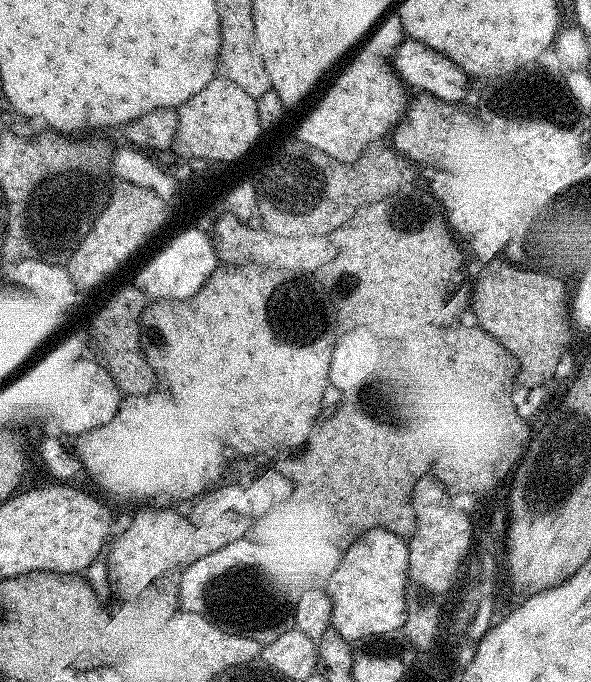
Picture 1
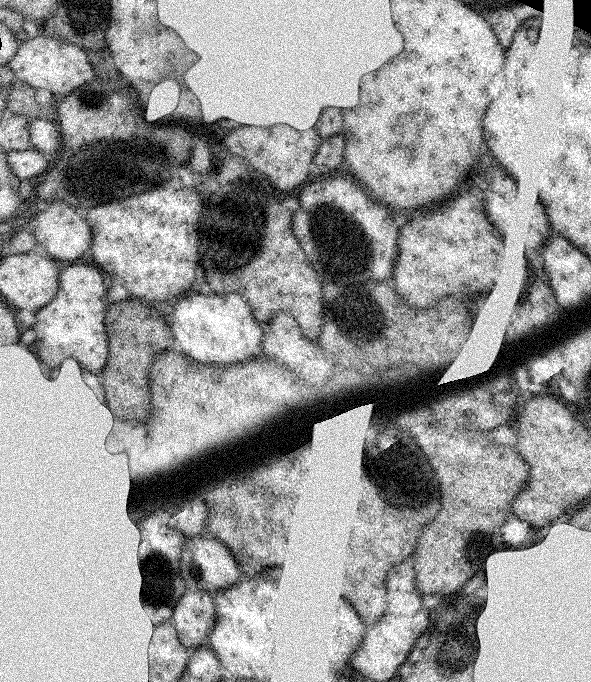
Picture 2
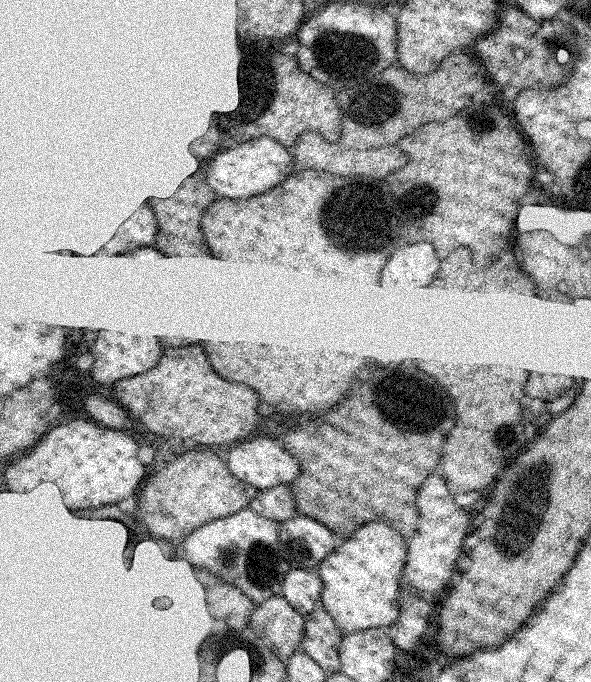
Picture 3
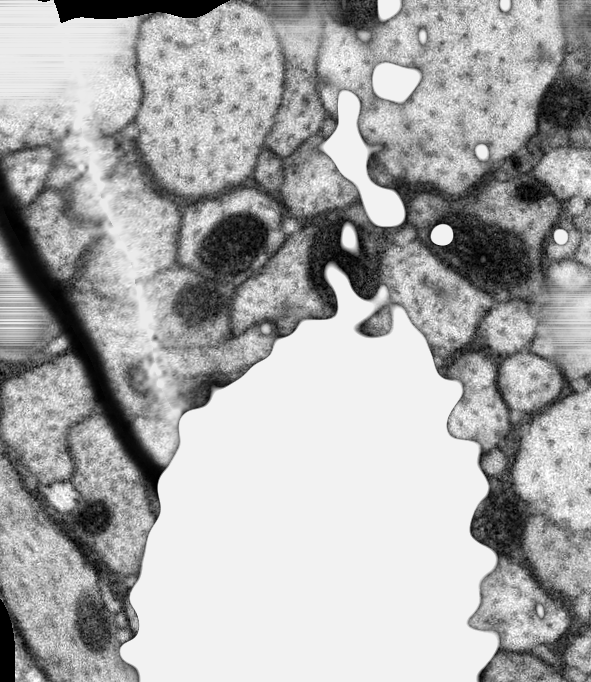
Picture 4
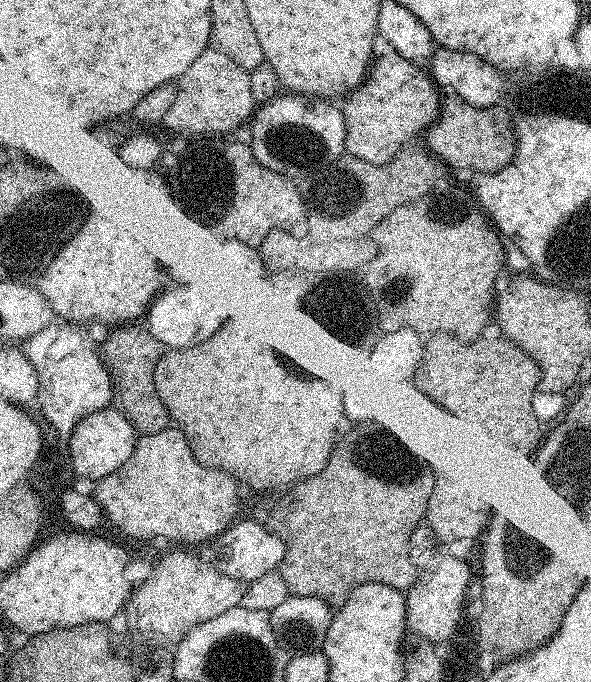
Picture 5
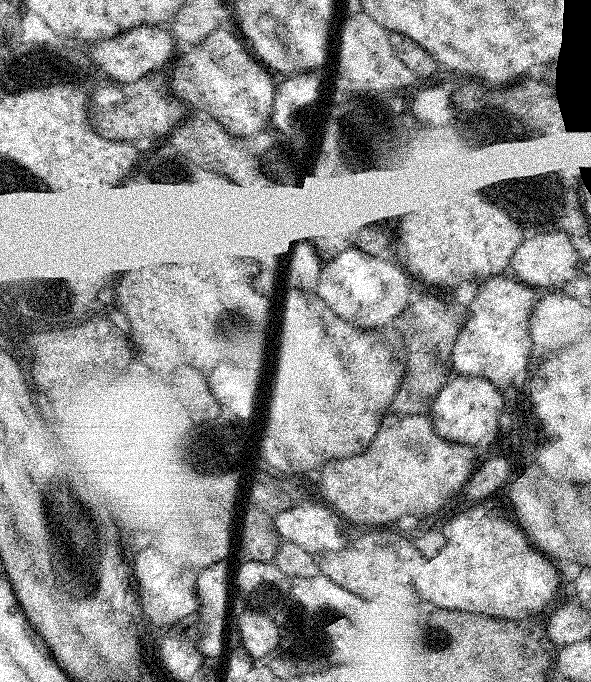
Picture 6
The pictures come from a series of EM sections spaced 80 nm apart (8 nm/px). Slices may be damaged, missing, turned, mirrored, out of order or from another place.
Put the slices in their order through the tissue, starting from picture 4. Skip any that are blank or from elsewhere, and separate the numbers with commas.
4, 2, 3, 6, 5, 1

